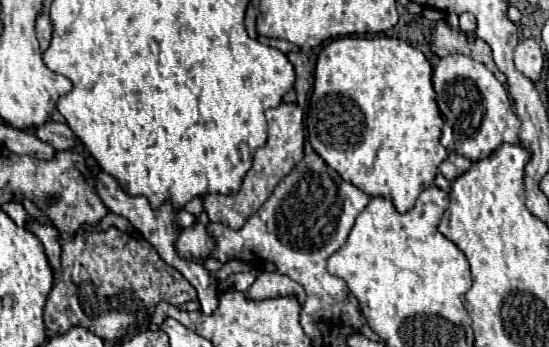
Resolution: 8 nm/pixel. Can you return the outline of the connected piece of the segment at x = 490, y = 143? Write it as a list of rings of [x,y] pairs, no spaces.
[[[447,55],[433,67],[431,81],[445,121],[441,133],[441,145],[445,149],[479,161],[489,157],[501,143],[519,143],[517,135],[521,123],[513,113],[509,93],[483,63],[477,63],[467,55]]]

